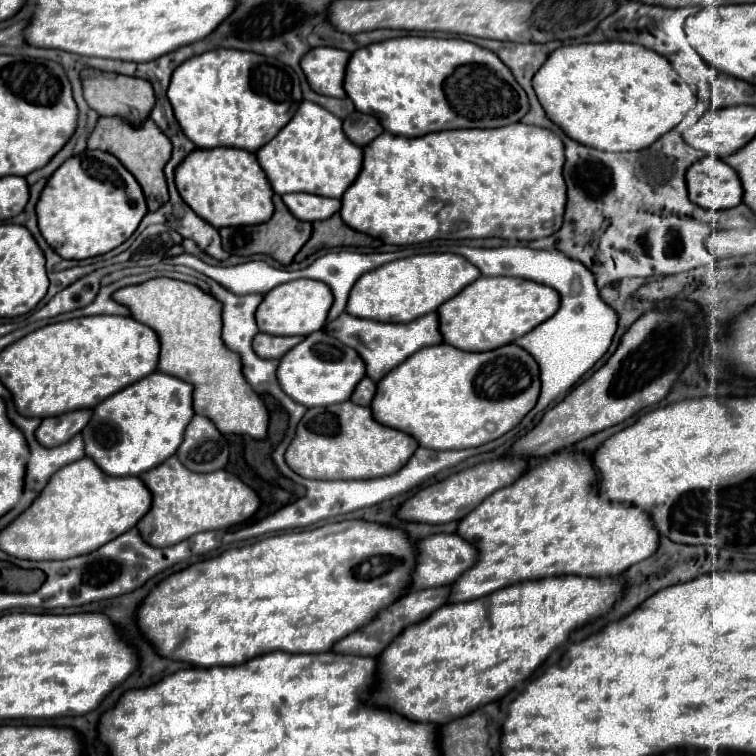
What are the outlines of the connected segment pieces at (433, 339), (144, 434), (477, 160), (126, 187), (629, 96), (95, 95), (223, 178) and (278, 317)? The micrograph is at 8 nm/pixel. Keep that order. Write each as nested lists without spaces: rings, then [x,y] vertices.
[[[344,311],[334,321],[328,321],[324,331],[328,331],[328,335],[332,335],[332,337],[340,339],[342,343],[346,343],[348,347],[352,347],[364,359],[366,375],[376,383],[388,371],[392,371],[392,367],[398,367],[400,363],[404,363],[404,359],[408,359],[408,355],[414,355],[420,347],[428,347],[432,343],[442,343],[436,313],[422,315],[410,323],[380,323],[380,321],[366,321],[360,317],[352,317],[350,313]]]
[[[154,371],[124,391],[104,399],[104,403],[94,407],[94,415],[82,431],[86,455],[94,459],[104,473],[114,477],[142,475],[164,463],[184,441],[184,431],[194,415],[192,393],[194,387],[190,383]]]
[[[508,125],[500,129],[456,129],[408,139],[390,133],[378,135],[364,147],[362,173],[342,195],[342,221],[370,237],[390,245],[412,245],[442,235],[536,239],[556,233],[562,225],[566,205],[566,183],[562,177],[564,143],[550,129],[534,125]]]
[[[84,151],[66,159],[46,181],[36,203],[38,227],[62,259],[88,259],[122,245],[146,215],[146,199],[128,169],[106,151]]]
[[[622,41],[580,43],[556,49],[546,59],[544,67],[540,67],[540,71],[534,75],[532,87],[548,119],[568,133],[570,139],[576,139],[586,147],[612,153],[646,149],[664,133],[674,129],[696,101],[692,89],[672,69],[668,55],[660,55],[642,45]]]
[[[84,69],[80,73],[80,83],[84,89],[84,99],[90,109],[94,109],[98,115],[120,115],[126,121],[144,121],[148,119],[156,97],[152,91],[152,85],[140,77],[126,77],[116,73],[106,73],[98,69]]]
[[[194,149],[174,171],[174,183],[186,205],[214,227],[258,225],[272,217],[272,189],[256,155],[242,149]]]
[[[298,279],[274,287],[268,295],[264,295],[256,311],[256,323],[262,333],[270,335],[310,335],[324,327],[332,303],[334,295],[326,283],[314,279]]]

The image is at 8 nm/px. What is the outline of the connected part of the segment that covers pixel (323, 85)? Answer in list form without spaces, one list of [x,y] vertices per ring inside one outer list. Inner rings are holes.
[[[316,47],[304,55],[300,67],[312,91],[326,97],[342,99],[346,97],[342,81],[348,59],[350,59],[348,51],[336,47]]]

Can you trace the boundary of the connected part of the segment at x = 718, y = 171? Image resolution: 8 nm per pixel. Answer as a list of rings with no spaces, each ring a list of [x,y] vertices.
[[[708,155],[692,163],[686,171],[686,183],[690,201],[700,207],[722,211],[742,203],[742,185],[736,171],[718,157]]]

